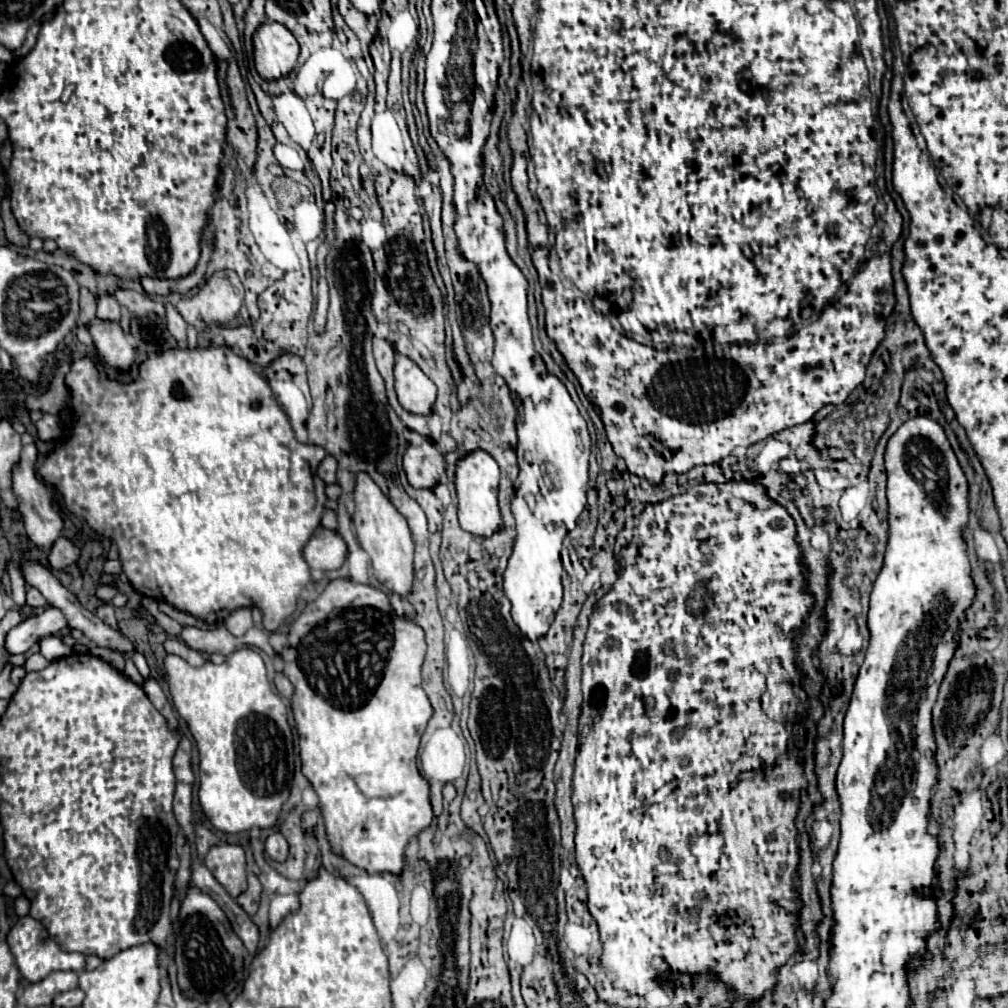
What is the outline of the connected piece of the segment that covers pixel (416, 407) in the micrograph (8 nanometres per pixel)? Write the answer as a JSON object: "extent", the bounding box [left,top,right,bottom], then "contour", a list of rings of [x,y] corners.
{"extent":[395,355,435,415],"contour":[[[405,355],[395,361],[395,391],[403,409],[415,415],[429,415],[435,403],[435,383]]]}

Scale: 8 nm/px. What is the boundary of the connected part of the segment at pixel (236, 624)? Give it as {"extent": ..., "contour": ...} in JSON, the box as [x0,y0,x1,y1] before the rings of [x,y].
{"extent":[225,607,253,637],"contour":[[[249,607],[235,609],[235,611],[225,619],[225,627],[227,627],[235,637],[241,637],[247,629],[251,629],[251,627],[253,627],[251,609],[249,609]]]}

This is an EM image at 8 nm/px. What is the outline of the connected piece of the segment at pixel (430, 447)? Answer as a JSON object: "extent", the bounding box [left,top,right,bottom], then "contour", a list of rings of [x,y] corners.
{"extent":[403,441,445,489],"contour":[[[423,441],[419,447],[407,447],[403,455],[403,469],[409,485],[415,489],[431,489],[445,473],[445,457],[431,441]]]}

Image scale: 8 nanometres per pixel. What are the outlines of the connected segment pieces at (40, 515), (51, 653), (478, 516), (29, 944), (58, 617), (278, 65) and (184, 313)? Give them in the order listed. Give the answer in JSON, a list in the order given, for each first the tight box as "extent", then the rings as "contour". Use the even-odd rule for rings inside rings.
[{"extent":[13,443,63,551],"contour":[[[29,443],[21,449],[21,457],[19,457],[17,465],[13,467],[13,493],[17,497],[17,511],[21,513],[27,537],[39,549],[47,551],[53,545],[53,541],[59,537],[61,527],[63,527],[63,519],[59,517],[59,513],[51,505],[49,489],[45,487],[45,483],[35,473],[35,461],[37,461],[37,447],[33,443]]]},{"extent":[41,637,71,661],"contour":[[[47,637],[47,639],[41,639],[41,655],[49,661],[53,659],[59,659],[59,657],[67,657],[71,653],[71,649],[59,639],[59,637]]]},{"extent":[455,449,501,537],"contour":[[[475,449],[473,453],[467,453],[465,457],[457,461],[455,487],[457,487],[457,497],[459,497],[459,525],[465,531],[473,535],[489,537],[499,529],[501,515],[497,507],[497,485],[499,485],[497,463],[483,449]]]},{"extent":[7,917,85,983],"contour":[[[23,917],[15,923],[15,927],[9,931],[9,937],[7,937],[7,943],[11,947],[11,953],[15,957],[15,963],[21,971],[21,975],[31,981],[31,983],[37,983],[41,979],[45,979],[49,973],[53,971],[81,971],[83,965],[85,965],[85,955],[81,953],[65,953],[59,949],[59,945],[49,937],[45,937],[45,927],[35,921],[33,917]]]},{"extent":[5,607,67,653],"contour":[[[43,607],[33,617],[25,619],[21,625],[9,631],[5,647],[9,653],[27,653],[41,637],[57,635],[61,629],[67,627],[65,615],[57,607]]]},{"extent":[253,21,299,79],"contour":[[[263,21],[253,33],[253,57],[263,79],[279,79],[295,67],[299,45],[285,25]]]},{"extent":[177,271,243,331],"contour":[[[235,271],[213,273],[199,291],[177,303],[181,317],[197,331],[209,323],[231,321],[243,303],[243,285]]]}]

